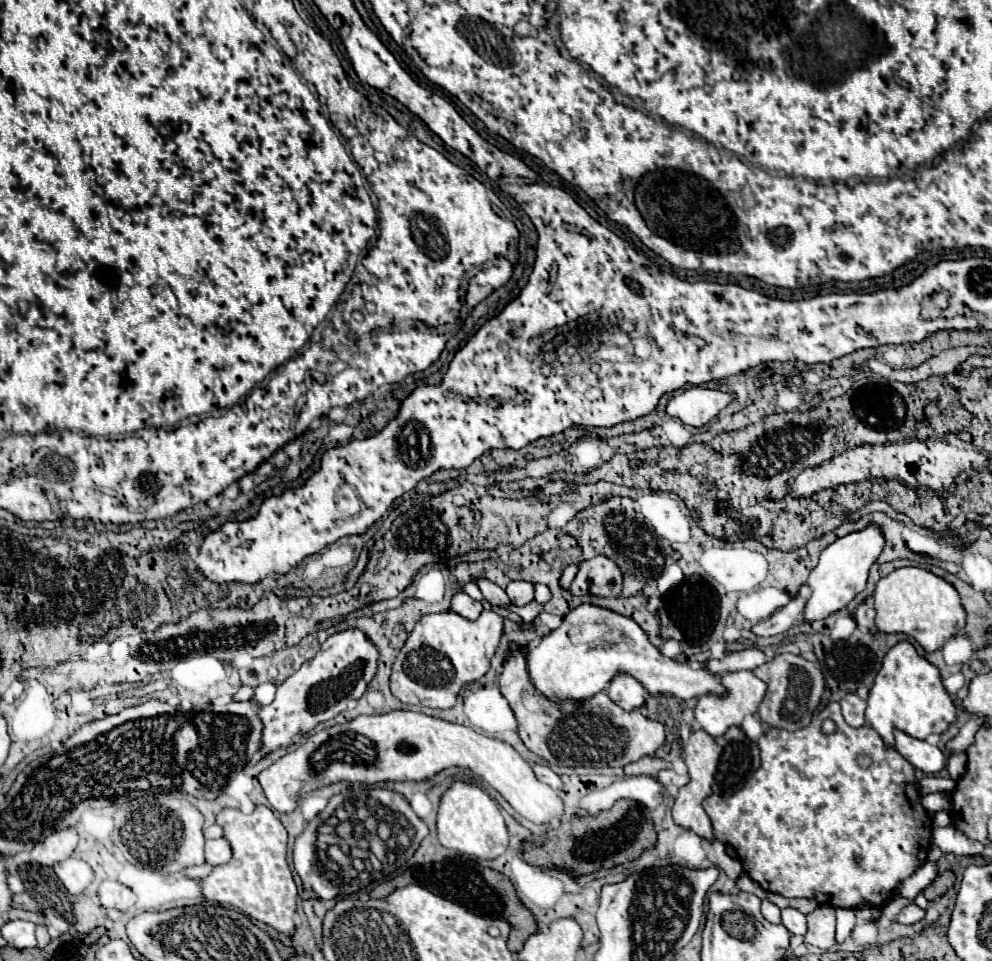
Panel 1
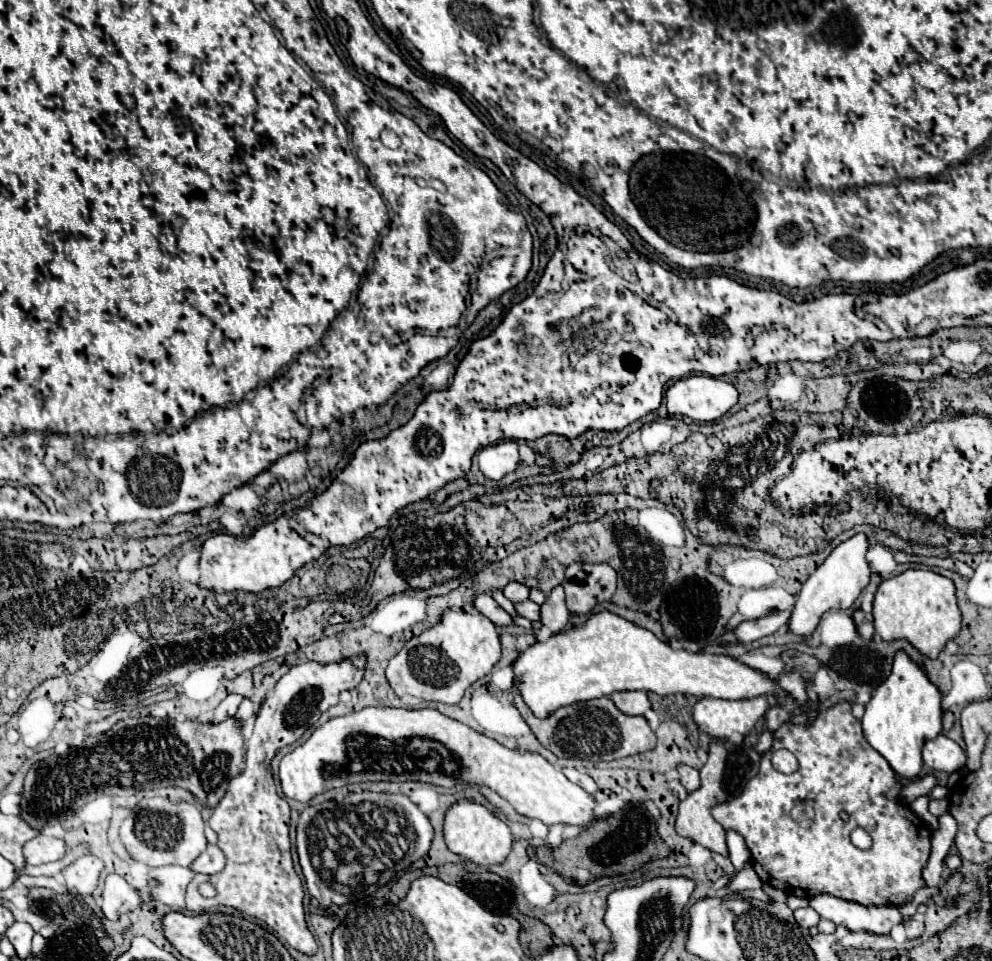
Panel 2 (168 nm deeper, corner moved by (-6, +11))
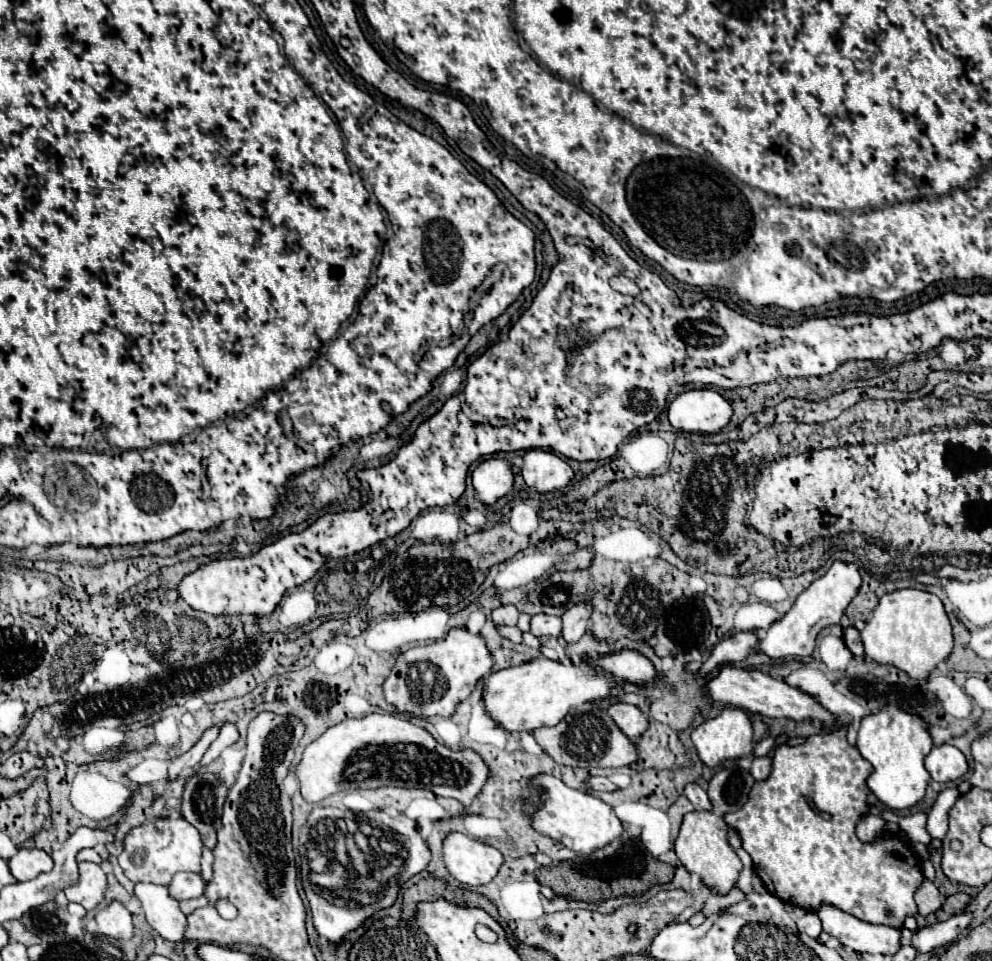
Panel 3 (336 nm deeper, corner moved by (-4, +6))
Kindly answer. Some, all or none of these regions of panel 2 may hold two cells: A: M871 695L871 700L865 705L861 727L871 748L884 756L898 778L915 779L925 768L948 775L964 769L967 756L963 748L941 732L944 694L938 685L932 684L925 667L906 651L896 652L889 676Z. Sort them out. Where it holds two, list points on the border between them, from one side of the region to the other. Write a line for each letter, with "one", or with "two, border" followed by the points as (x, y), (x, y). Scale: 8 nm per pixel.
A: two, border (941, 732), (923, 742), (920, 752), (924, 768)

